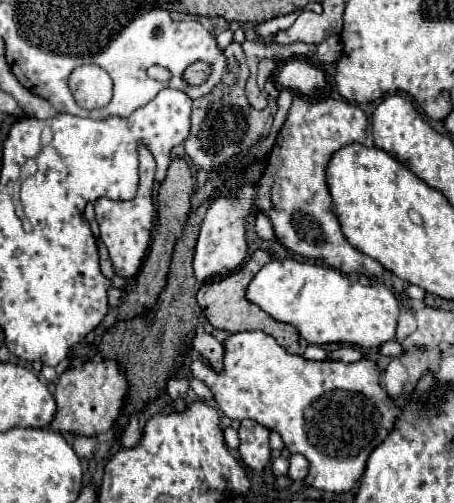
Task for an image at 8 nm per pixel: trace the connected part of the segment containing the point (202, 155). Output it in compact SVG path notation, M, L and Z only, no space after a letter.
M231 42L225 48L225 56L227 56L229 68L221 80L223 86L218 84L215 86L215 92L211 92L211 96L205 96L205 98L192 103L191 134L185 142L185 152L195 162L195 166L203 168L203 170L217 168L227 158L231 158L239 152L247 152L247 148L253 146L253 142L259 138L259 134L267 136L271 130L271 124L273 124L275 110L277 110L276 99L272 97L268 98L265 112L249 108L244 89L250 73L245 63L245 54L243 54L241 44Z

